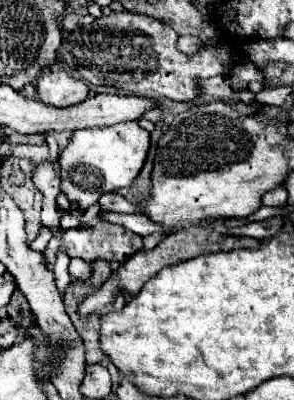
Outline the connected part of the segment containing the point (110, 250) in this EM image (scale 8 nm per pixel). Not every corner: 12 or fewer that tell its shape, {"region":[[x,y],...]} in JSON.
{"region":[[112,222],[62,230],[44,250],[50,266],[70,258],[126,262],[142,236]]}

